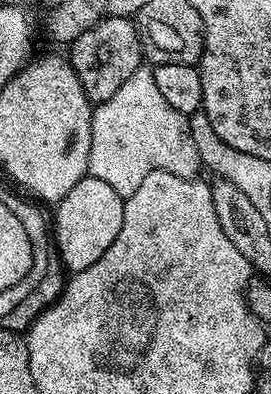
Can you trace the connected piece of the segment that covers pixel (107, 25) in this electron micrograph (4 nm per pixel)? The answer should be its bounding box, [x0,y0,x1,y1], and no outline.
[69,16,145,104]

